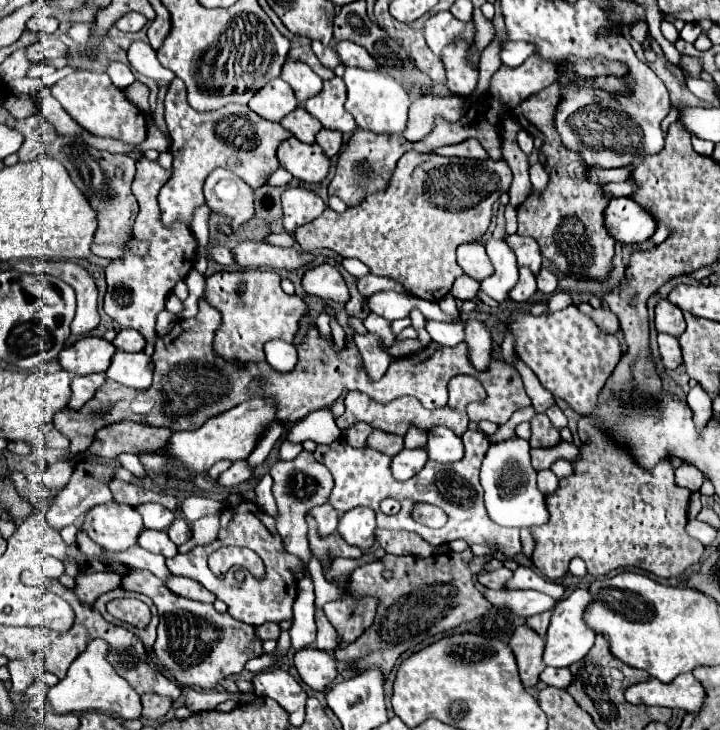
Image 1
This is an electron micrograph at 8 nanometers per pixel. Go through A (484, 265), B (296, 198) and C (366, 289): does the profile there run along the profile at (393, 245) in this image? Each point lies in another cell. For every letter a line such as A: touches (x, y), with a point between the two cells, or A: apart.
A: touches (456, 250)
B: touches (310, 221)
C: touches (390, 279)

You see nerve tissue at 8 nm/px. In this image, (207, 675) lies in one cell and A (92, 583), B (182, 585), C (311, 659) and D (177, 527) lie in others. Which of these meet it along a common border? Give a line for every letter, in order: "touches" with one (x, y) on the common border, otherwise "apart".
A: touches (120, 575)
B: touches (184, 596)
C: apart
D: apart

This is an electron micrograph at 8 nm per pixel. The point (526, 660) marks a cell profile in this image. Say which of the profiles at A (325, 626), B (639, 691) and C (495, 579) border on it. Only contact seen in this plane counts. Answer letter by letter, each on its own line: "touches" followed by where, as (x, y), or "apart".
A: apart
B: apart
C: apart

